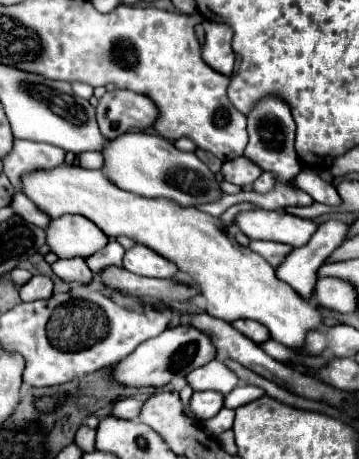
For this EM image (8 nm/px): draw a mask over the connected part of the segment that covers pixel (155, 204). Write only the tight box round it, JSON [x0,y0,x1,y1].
[21,163,323,347]

